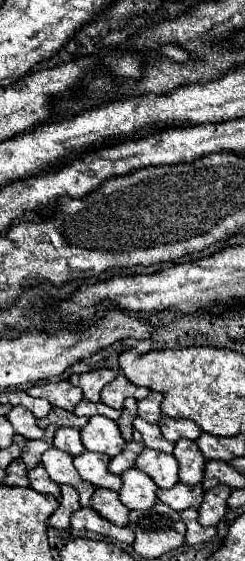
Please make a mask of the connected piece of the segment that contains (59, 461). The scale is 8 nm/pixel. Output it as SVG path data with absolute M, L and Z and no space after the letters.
M48 449L44 455L42 455L42 463L48 471L48 475L58 483L66 483L66 485L72 485L78 493L80 493L80 505L82 507L90 507L90 499L94 495L94 487L90 483L86 483L78 471L74 469L72 465L72 455L60 451L60 449Z

